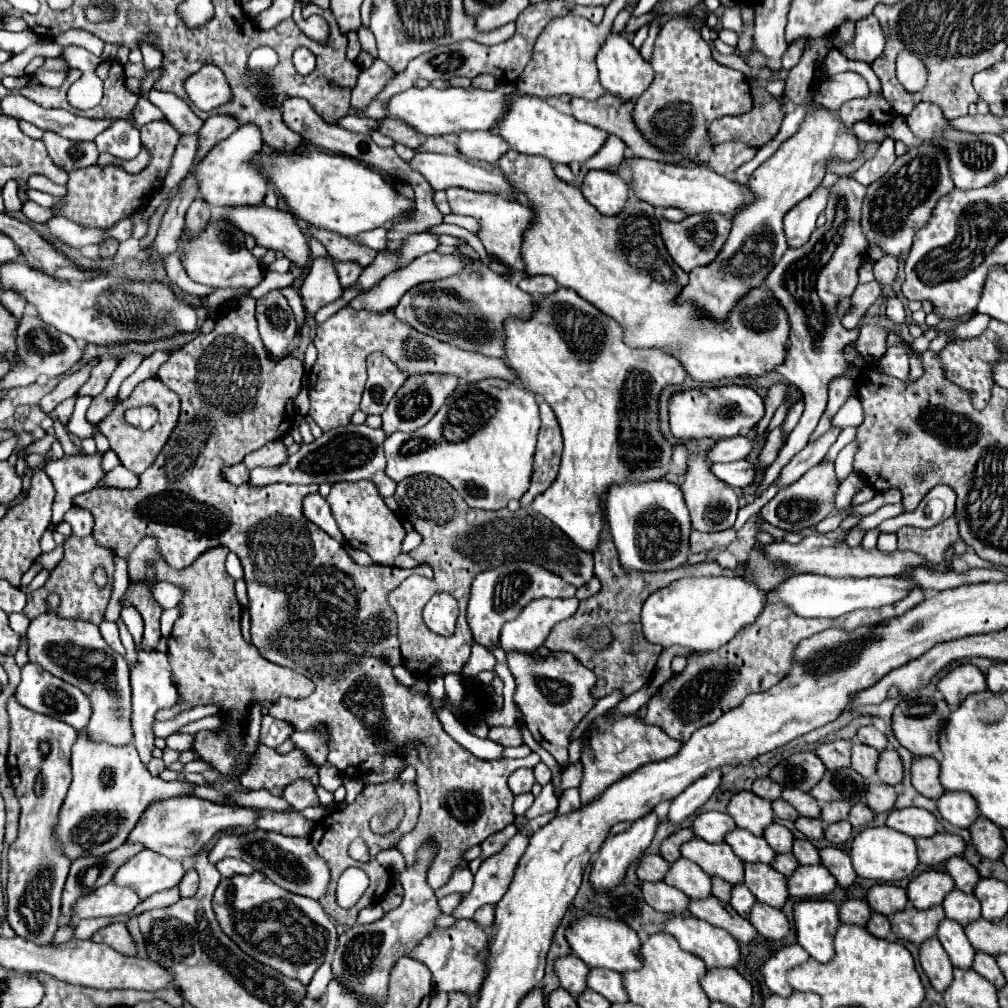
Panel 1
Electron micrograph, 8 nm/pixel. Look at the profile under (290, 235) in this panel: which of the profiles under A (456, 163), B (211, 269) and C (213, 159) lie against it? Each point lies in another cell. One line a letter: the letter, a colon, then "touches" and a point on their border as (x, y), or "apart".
A: apart
B: touches (235, 226)
C: touches (244, 205)

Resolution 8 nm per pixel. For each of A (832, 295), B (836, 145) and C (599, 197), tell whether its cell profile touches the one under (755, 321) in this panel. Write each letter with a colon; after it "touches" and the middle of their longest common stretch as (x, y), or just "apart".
A: touches (788, 322)
B: touches (704, 308)
C: touches (597, 209)

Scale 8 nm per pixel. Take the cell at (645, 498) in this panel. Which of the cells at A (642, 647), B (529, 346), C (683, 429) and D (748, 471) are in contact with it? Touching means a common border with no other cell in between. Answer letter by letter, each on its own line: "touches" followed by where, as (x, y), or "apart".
A: touches (639, 571)
B: touches (622, 483)
C: apart
D: apart

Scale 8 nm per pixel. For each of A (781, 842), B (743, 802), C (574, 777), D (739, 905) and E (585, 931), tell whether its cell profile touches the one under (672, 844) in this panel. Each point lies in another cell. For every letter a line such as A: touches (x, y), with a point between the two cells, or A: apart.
A: apart
B: apart
C: apart
D: apart
E: apart

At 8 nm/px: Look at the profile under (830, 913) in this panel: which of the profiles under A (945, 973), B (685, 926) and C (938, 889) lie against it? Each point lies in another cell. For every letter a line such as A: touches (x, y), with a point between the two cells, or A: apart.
A: apart
B: apart
C: apart

